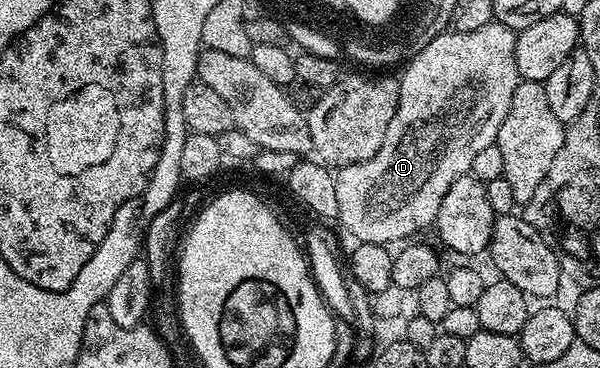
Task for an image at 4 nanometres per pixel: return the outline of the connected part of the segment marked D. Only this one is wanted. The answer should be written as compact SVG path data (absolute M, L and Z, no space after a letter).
M492 22L484 25L484 29L476 29L473 33L460 33L453 29L447 29L434 40L429 41L424 49L413 55L413 58L405 64L399 83L399 107L395 116L388 124L388 131L384 135L384 141L374 157L370 160L360 161L358 164L349 164L346 167L337 168L334 180L336 181L336 201L340 205L340 213L337 222L346 226L346 231L360 243L384 243L398 245L409 240L417 231L433 228L434 218L440 209L440 201L444 201L444 193L448 193L448 185L456 181L461 175L470 174L472 160L476 158L488 145L497 143L500 125L504 117L508 117L508 105L512 105L512 93L516 93L516 85L520 82L520 76L516 67L515 32L510 31L500 22Z

